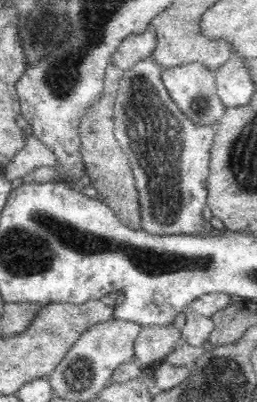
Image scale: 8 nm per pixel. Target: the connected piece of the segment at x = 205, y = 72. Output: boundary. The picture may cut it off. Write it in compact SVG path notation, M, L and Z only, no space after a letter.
M186 63L162 69L163 84L180 111L197 125L218 125L227 108L217 94L215 74L201 63Z

